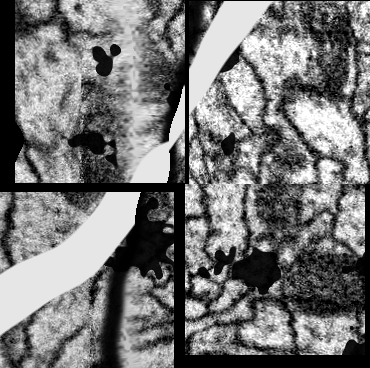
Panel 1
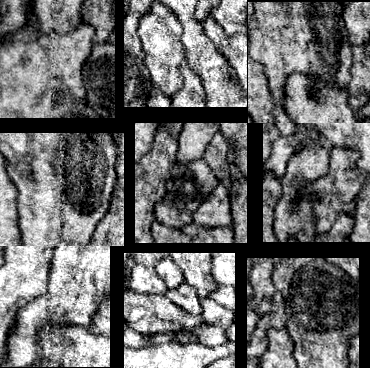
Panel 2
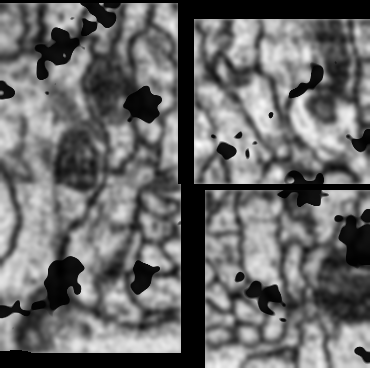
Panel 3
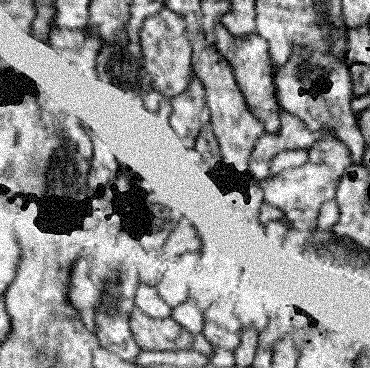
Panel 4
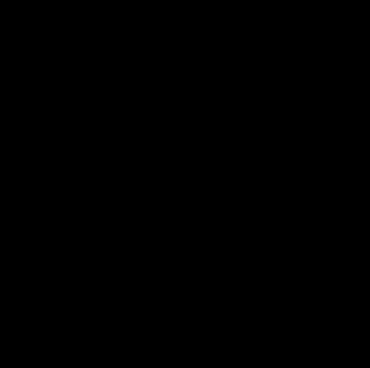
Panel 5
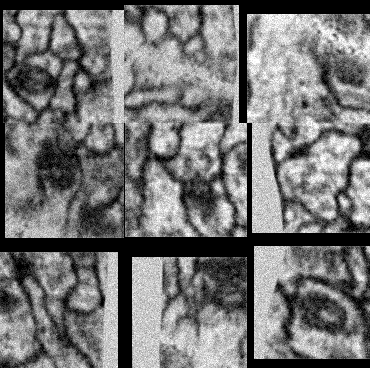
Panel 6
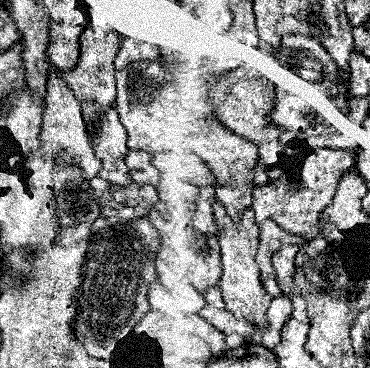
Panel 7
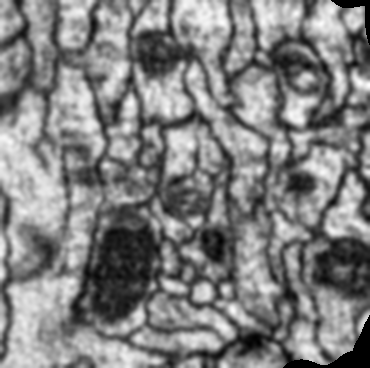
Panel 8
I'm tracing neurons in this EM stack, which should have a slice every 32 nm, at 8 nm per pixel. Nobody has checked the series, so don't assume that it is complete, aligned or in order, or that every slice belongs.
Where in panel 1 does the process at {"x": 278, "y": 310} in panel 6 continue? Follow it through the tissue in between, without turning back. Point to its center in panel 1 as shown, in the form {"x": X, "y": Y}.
{"x": 241, "y": 82}

